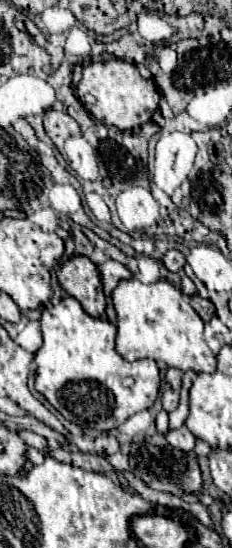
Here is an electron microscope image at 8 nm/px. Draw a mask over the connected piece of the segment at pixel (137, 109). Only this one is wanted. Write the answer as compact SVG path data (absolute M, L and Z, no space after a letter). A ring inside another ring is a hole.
M108 58L100 62L90 62L84 66L84 76L80 82L82 90L88 92L84 98L79 99L84 108L94 114L106 126L115 126L121 131L141 127L142 124L152 120L152 114L158 110L160 94L152 80L140 76L138 68L132 62ZM96 102L96 104L94 104ZM93 105L94 106L91 106Z

